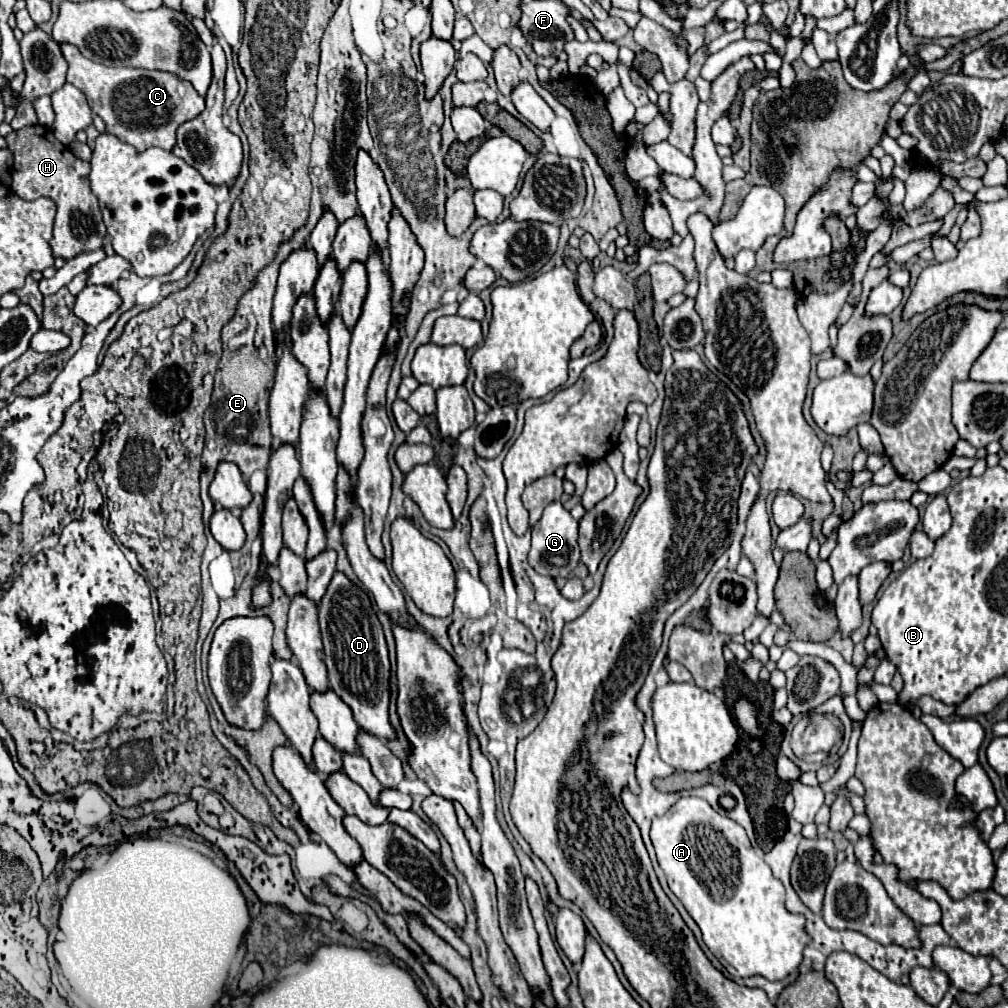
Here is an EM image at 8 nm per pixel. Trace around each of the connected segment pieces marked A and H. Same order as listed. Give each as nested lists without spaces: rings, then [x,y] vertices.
[[[680,798],[662,818],[652,820],[650,840],[656,848],[658,864],[668,878],[670,890],[684,904],[688,914],[700,926],[706,946],[722,962],[722,966],[738,978],[764,976],[768,980],[784,980],[798,970],[802,950],[812,940],[804,930],[806,918],[792,914],[784,906],[784,884],[774,878],[770,866],[752,848],[746,830],[734,820],[720,816],[702,798]]]
[[[40,124],[10,132],[8,150],[14,156],[12,190],[22,200],[36,200],[46,196],[56,204],[54,234],[50,240],[52,256],[70,260],[82,252],[102,248],[102,234],[106,234],[106,226],[102,222],[98,198],[90,190],[90,164],[76,158],[70,148],[64,148],[60,142],[56,142],[52,132]]]

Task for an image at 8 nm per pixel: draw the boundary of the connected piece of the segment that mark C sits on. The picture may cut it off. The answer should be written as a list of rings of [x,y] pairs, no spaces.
[[[60,44],[62,56],[68,62],[66,82],[82,90],[94,114],[106,122],[106,132],[118,140],[144,152],[152,146],[172,150],[176,146],[176,130],[180,124],[194,120],[204,110],[204,100],[174,74],[146,68],[122,68],[90,62],[74,44]]]

